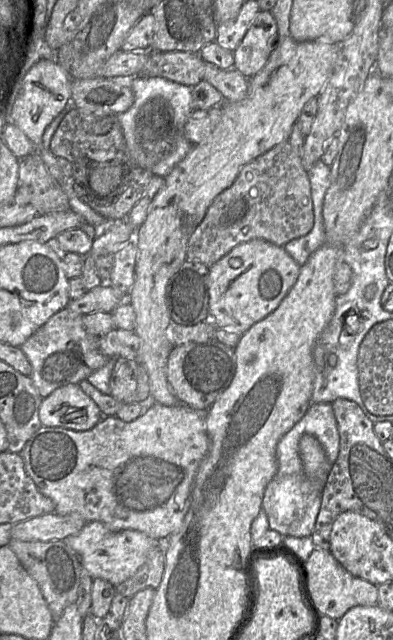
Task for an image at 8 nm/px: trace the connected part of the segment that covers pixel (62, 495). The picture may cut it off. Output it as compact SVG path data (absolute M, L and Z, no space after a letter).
M154 403L131 422L103 416L91 429L75 431L44 427L33 434L19 453L26 473L38 490L55 504L58 515L78 514L86 523L101 522L113 531L136 530L159 539L169 537L183 523L191 504L196 474L209 450L205 411L184 404L165 406Z

